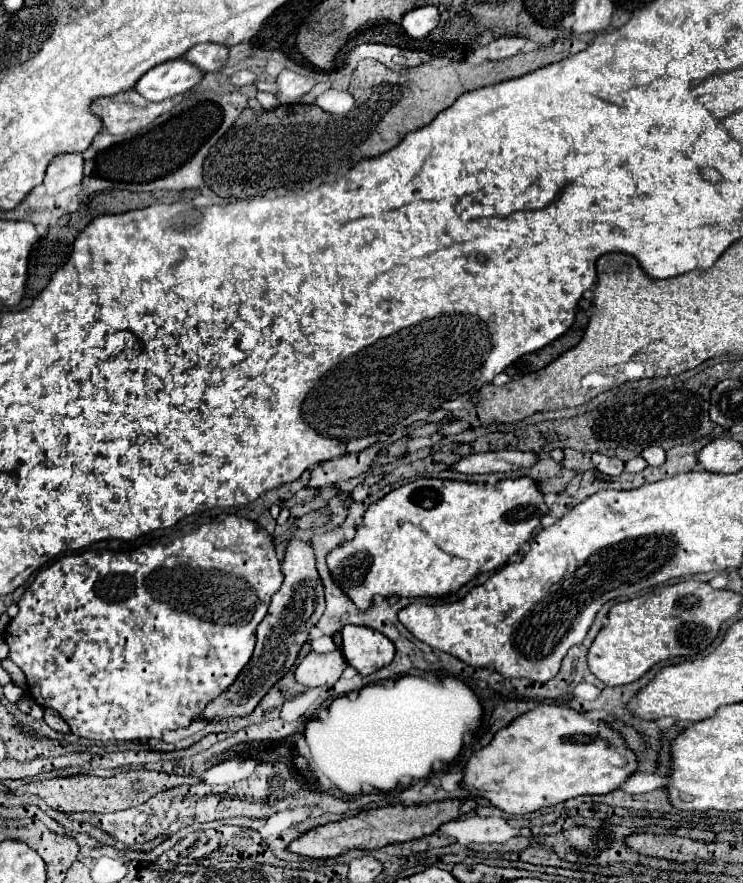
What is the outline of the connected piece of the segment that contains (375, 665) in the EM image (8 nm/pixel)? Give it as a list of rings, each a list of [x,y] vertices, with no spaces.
[[[345,626],[341,636],[343,656],[363,676],[381,670],[395,658],[393,642],[377,630],[369,630],[365,626]]]

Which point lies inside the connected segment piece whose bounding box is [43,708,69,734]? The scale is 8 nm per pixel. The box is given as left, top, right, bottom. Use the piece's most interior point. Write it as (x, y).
(53, 719)

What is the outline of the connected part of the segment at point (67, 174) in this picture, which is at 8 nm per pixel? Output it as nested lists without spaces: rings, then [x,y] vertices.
[[[61,154],[49,162],[43,184],[49,194],[59,194],[61,190],[75,186],[81,180],[83,180],[83,156],[81,154]]]

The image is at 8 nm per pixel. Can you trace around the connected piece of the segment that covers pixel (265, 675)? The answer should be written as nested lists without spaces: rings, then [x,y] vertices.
[[[291,540],[285,552],[285,560],[281,564],[281,572],[285,576],[283,586],[279,592],[271,596],[271,604],[267,610],[267,616],[263,622],[257,626],[257,644],[255,652],[249,660],[249,664],[241,670],[237,680],[217,696],[217,700],[211,700],[201,712],[201,720],[227,720],[227,718],[237,718],[237,716],[249,716],[253,708],[259,704],[261,696],[269,692],[285,672],[295,664],[297,654],[301,646],[305,644],[309,636],[309,628],[315,626],[319,616],[325,610],[325,596],[323,596],[323,584],[315,568],[315,554],[313,546],[301,540]]]

